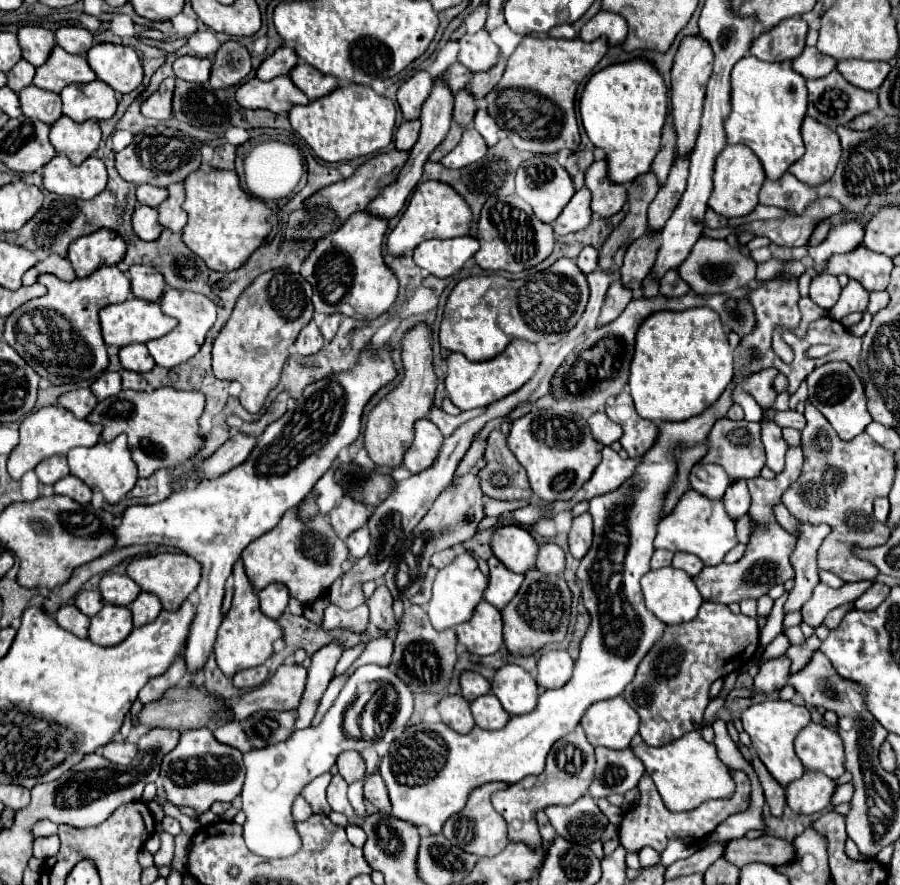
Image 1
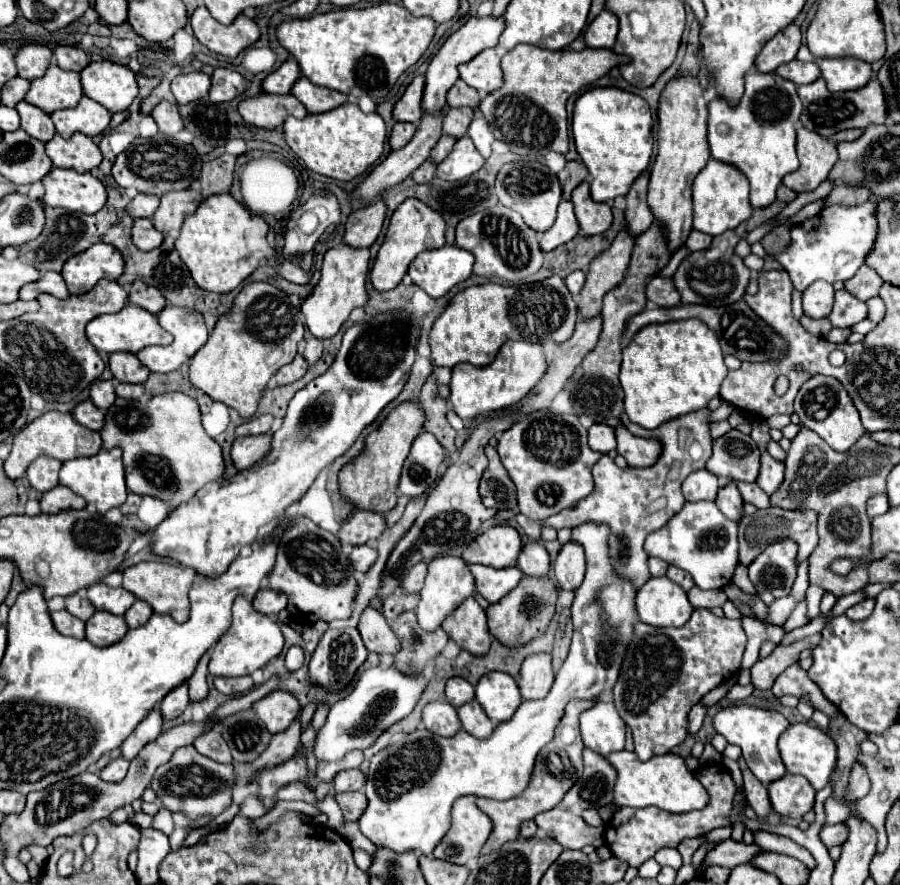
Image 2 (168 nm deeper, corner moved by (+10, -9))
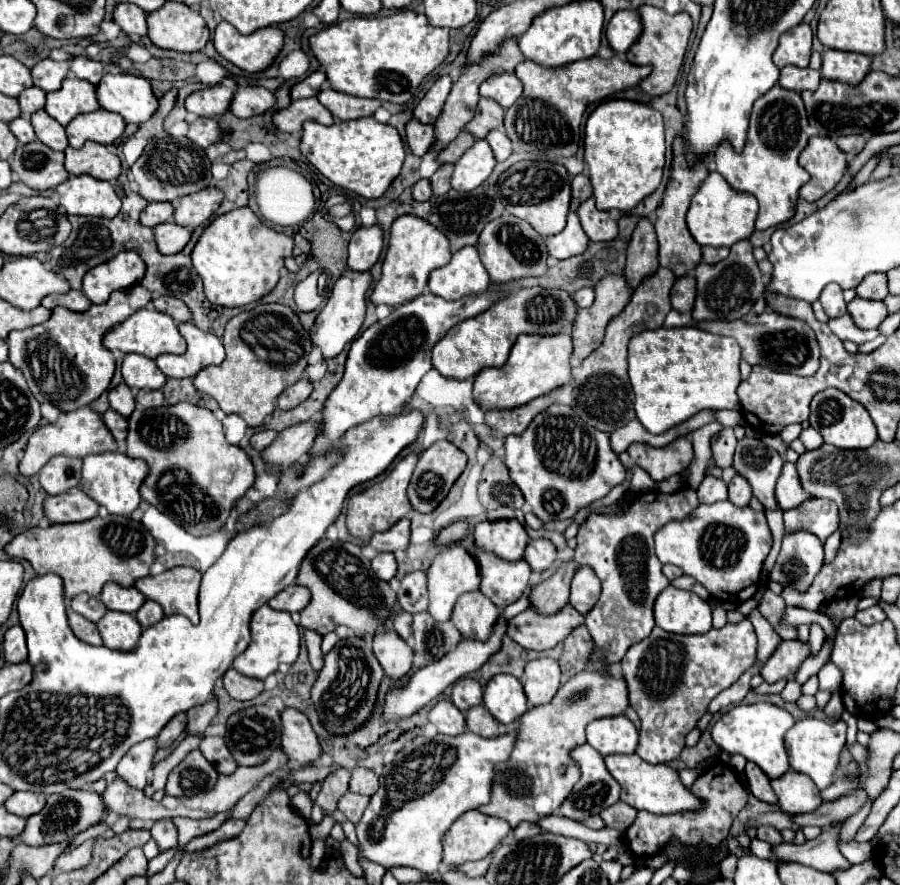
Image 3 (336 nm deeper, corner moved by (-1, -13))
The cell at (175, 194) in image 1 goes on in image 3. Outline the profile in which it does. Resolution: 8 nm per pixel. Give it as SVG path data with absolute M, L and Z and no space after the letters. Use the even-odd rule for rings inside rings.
M212 185L202 189L200 193L180 197L174 203L174 207L176 207L174 221L182 227L196 229L198 225L206 223L216 213L222 199L224 199L224 193L220 193L220 189L216 189Z

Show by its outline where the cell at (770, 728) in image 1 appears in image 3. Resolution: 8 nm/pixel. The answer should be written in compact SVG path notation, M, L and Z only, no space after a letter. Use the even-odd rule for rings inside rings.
M754 703L754 705L736 705L728 713L724 713L712 727L712 739L714 743L730 753L730 755L744 755L748 761L754 761L770 779L776 779L784 775L790 765L784 749L784 733L794 725L796 721L786 709L780 709L772 703Z

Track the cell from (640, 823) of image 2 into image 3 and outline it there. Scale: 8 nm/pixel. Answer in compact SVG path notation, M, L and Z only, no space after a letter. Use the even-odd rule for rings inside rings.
M712 763L704 775L700 775L694 785L690 785L690 791L704 801L704 807L696 811L684 811L684 813L670 813L670 815L654 815L648 811L638 811L636 821L628 827L626 831L626 845L630 851L644 859L654 853L658 853L670 839L678 839L684 847L694 847L694 845L710 845L718 847L730 831L732 819L738 815L738 811L746 805L748 793L738 781L738 777L732 773L732 769L726 763Z

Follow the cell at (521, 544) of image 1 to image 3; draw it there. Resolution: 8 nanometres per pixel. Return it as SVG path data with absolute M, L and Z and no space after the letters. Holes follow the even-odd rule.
M516 519L482 521L474 527L474 537L480 549L494 551L506 561L520 561L528 545L526 529Z

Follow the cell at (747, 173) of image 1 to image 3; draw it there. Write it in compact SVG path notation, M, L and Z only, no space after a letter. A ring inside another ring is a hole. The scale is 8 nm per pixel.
M712 171L698 187L690 201L690 209L686 215L686 225L698 245L710 247L732 247L736 241L748 239L754 233L754 221L758 213L758 201L748 193L736 193L732 187L720 177L720 173Z

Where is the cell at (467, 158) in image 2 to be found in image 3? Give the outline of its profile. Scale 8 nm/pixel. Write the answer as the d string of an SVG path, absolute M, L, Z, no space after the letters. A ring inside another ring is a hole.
M480 139L476 141L456 163L452 173L452 189L456 191L472 191L478 185L482 185L492 169L496 165L496 159L492 155L492 149L488 141Z

